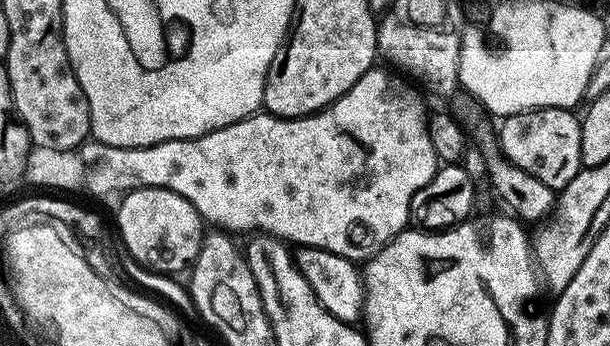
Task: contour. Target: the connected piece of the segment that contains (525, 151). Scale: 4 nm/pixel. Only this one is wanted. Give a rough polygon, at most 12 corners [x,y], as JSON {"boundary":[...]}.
{"boundary":[[570,108],[505,116],[500,151],[565,188],[582,167],[581,117]]}

